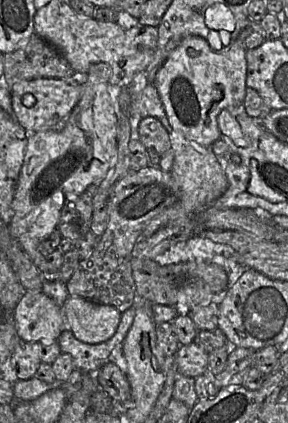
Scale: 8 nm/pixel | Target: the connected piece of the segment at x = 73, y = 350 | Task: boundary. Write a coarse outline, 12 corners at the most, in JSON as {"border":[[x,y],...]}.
{"border":[[141,304],[121,313],[115,334],[103,343],[83,343],[65,328],[61,353],[72,356],[74,369],[98,373],[122,345]]}

